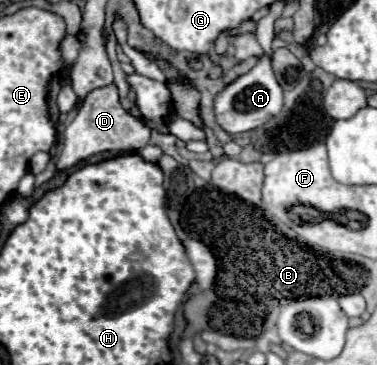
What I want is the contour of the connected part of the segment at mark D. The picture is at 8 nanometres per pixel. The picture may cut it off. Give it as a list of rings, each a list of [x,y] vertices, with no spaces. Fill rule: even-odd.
[[[107,85],[107,87],[91,91],[85,97],[85,103],[81,105],[77,117],[65,129],[63,151],[57,157],[55,165],[57,165],[57,171],[65,171],[65,169],[77,165],[79,161],[85,161],[97,153],[105,153],[105,151],[109,151],[109,153],[131,153],[131,151],[145,147],[149,143],[149,137],[151,137],[151,129],[147,129],[139,119],[131,117],[119,103],[117,87]]]

